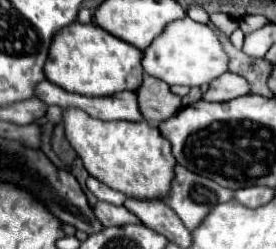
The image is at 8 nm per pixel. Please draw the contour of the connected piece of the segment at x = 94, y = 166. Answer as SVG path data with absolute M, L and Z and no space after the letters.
M64 108L64 134L76 154L82 158L84 168L96 180L114 190L134 198L164 198L170 180L174 178L174 156L170 142L160 130L146 120L140 122L104 122L86 114L82 108Z

